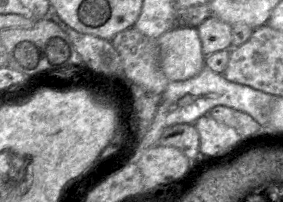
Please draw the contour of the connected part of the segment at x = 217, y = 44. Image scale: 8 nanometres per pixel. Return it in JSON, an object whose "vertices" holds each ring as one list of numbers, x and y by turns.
{"vertices":[[208,17,197,30,205,56,232,48,232,26,219,18]]}

